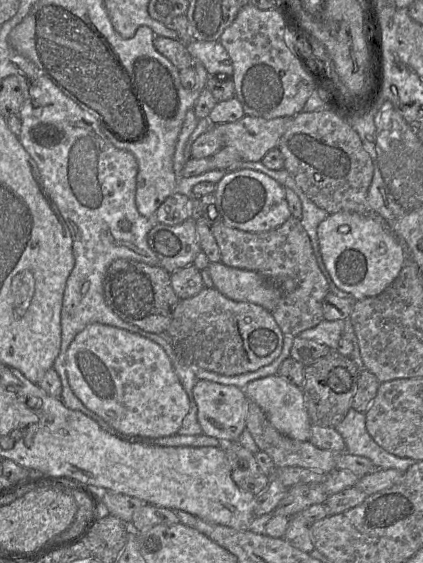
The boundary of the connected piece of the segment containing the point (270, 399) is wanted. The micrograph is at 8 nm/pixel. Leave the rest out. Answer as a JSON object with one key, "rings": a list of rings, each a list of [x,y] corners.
{"rings":[[[275,374],[249,382],[244,387],[244,392],[249,400],[262,409],[270,423],[279,432],[298,441],[310,440],[312,422],[300,387]]]}

